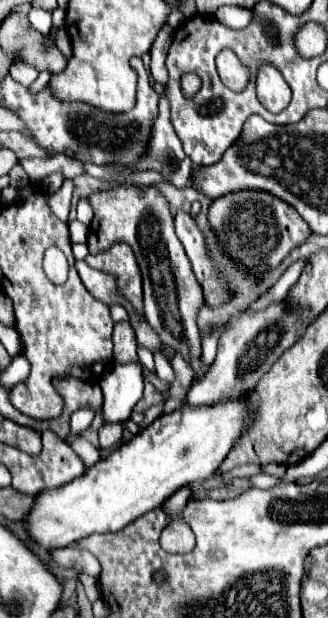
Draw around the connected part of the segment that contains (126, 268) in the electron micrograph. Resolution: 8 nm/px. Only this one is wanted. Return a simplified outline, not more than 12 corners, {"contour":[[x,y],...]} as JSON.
{"contour":[[129,244],[87,256],[97,270],[117,276],[121,292],[143,314],[141,272]]}

